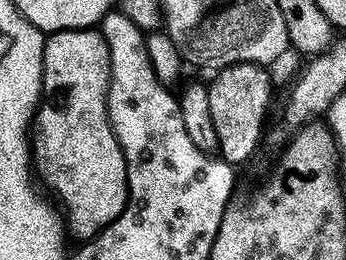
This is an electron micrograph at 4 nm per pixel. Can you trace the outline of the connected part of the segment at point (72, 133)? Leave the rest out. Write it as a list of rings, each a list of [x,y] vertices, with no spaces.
[[[94,27],[74,28],[50,33],[44,39],[42,95],[46,99],[40,103],[29,132],[33,172],[38,183],[44,189],[47,187],[61,205],[66,231],[70,235],[72,232],[79,242],[95,237],[109,222],[116,220],[127,205],[127,163],[107,113],[107,93],[110,91],[111,51],[102,31]]]

